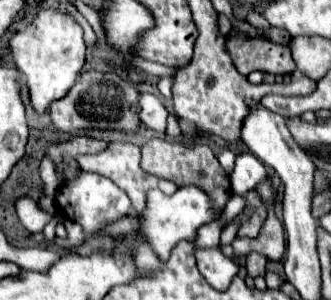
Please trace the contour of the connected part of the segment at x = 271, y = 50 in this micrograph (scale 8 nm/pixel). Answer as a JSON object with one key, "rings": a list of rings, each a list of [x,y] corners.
{"rings":[[[233,34],[227,38],[227,50],[243,76],[253,70],[263,70],[267,74],[291,74],[295,70],[291,50],[283,44]]]}

